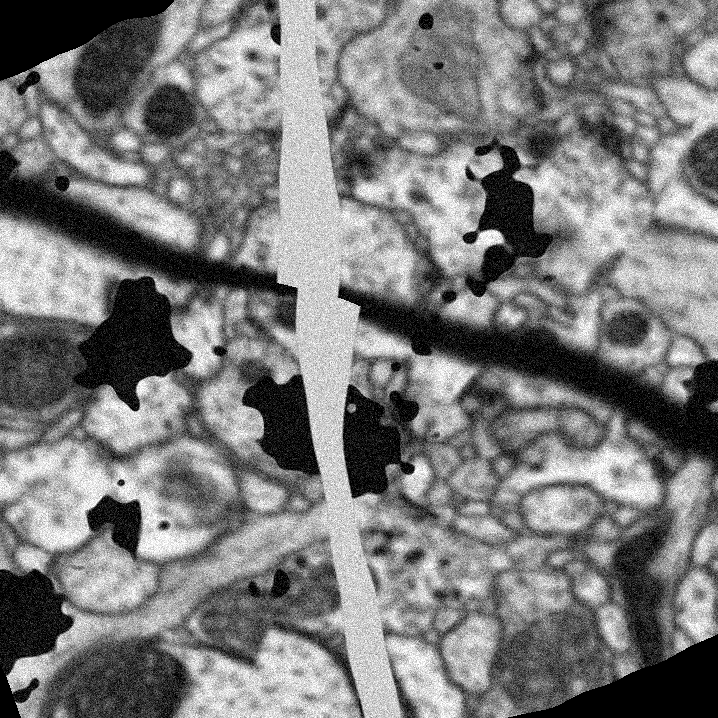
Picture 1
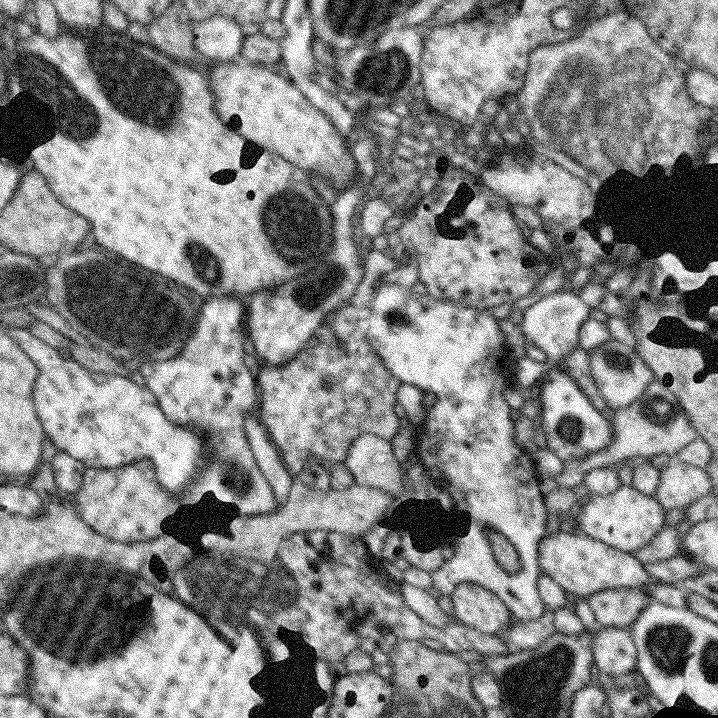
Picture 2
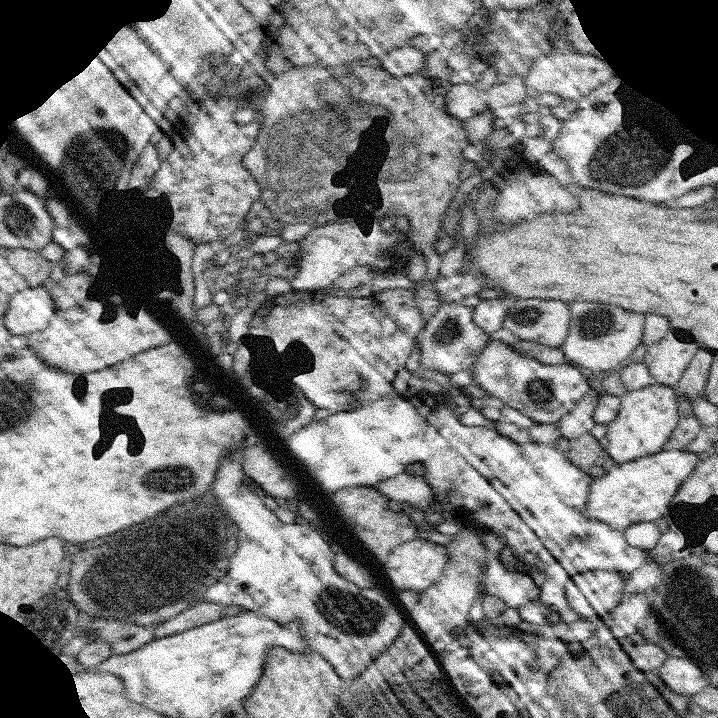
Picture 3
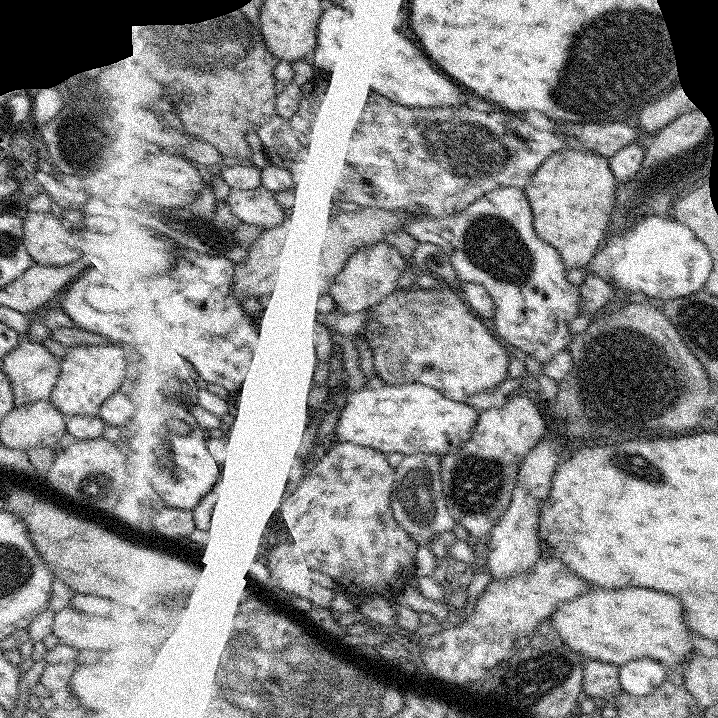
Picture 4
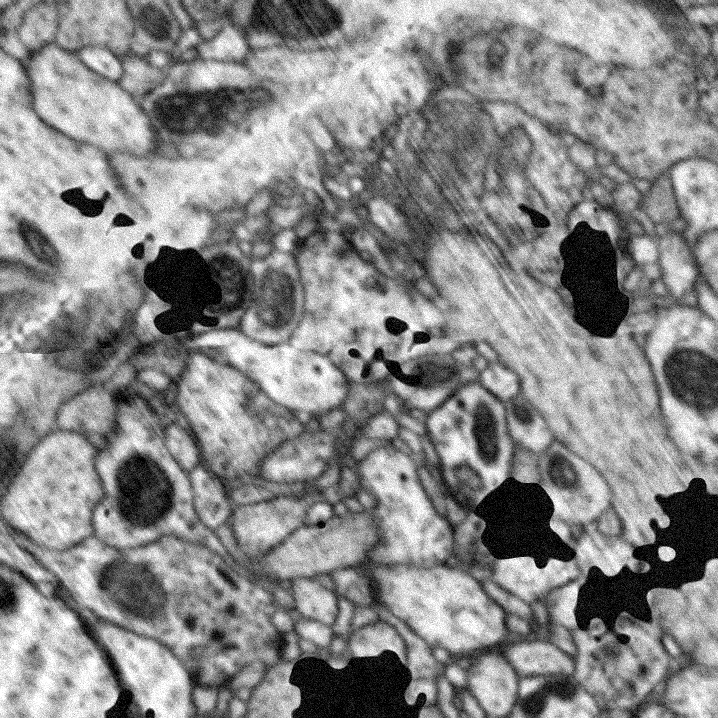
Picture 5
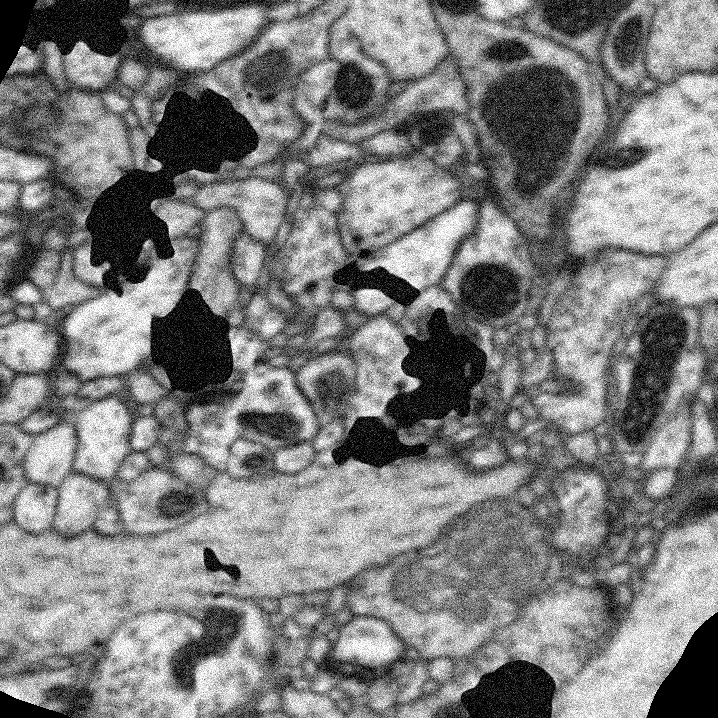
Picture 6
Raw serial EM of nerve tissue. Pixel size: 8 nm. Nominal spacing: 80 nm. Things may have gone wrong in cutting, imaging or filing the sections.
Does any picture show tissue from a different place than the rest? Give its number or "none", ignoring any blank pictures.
none

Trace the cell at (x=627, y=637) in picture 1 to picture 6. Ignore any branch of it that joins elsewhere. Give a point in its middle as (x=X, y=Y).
(x=1, y=196)

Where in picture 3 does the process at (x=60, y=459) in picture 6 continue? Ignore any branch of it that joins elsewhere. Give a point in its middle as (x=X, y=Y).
(x=692, y=384)

